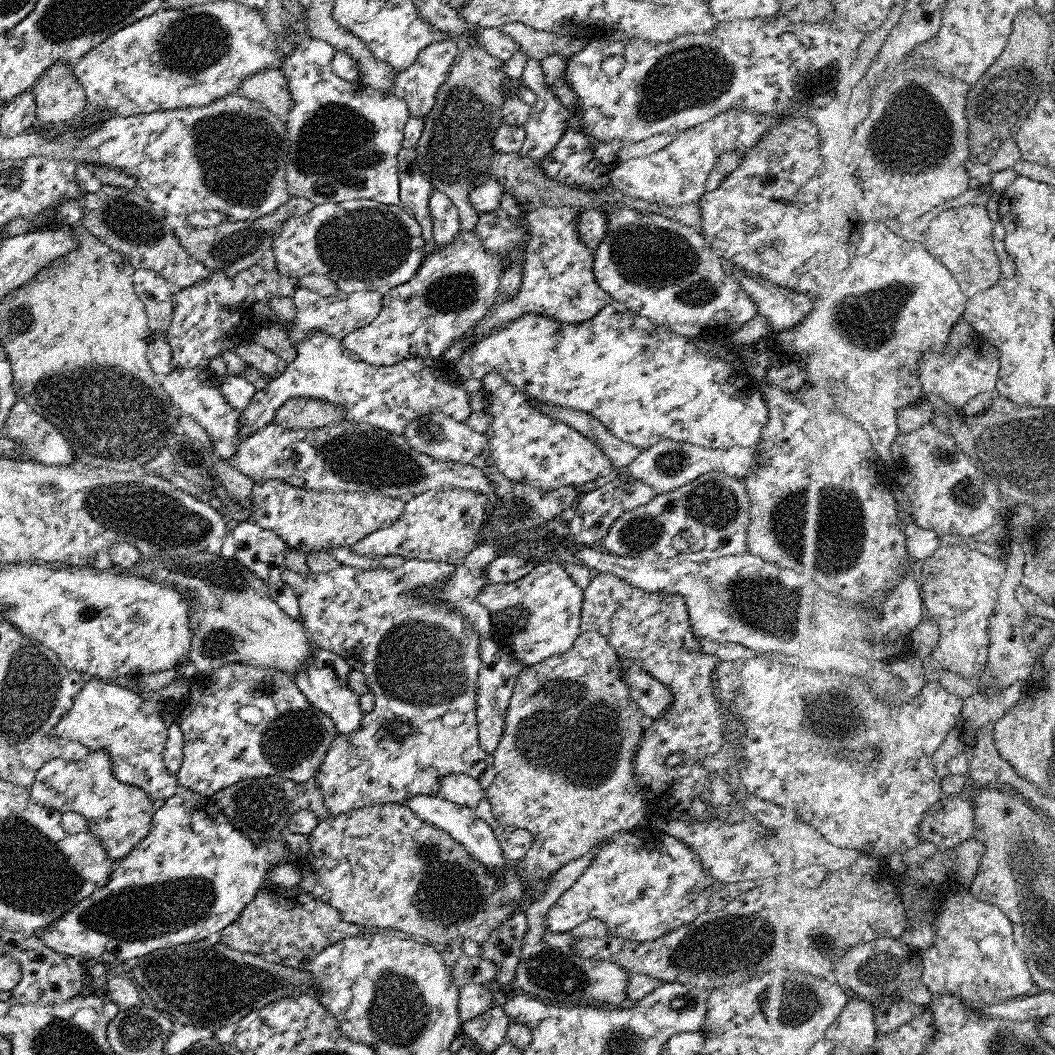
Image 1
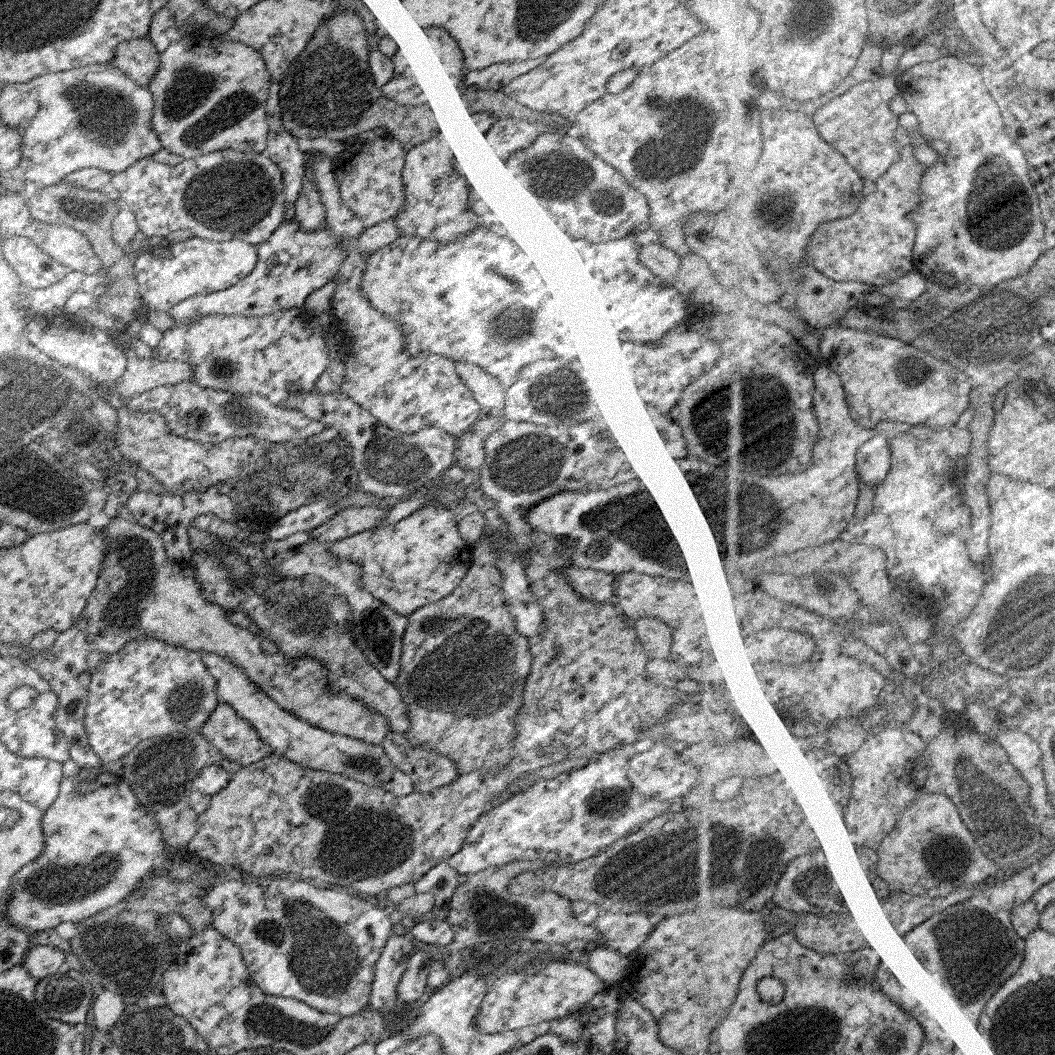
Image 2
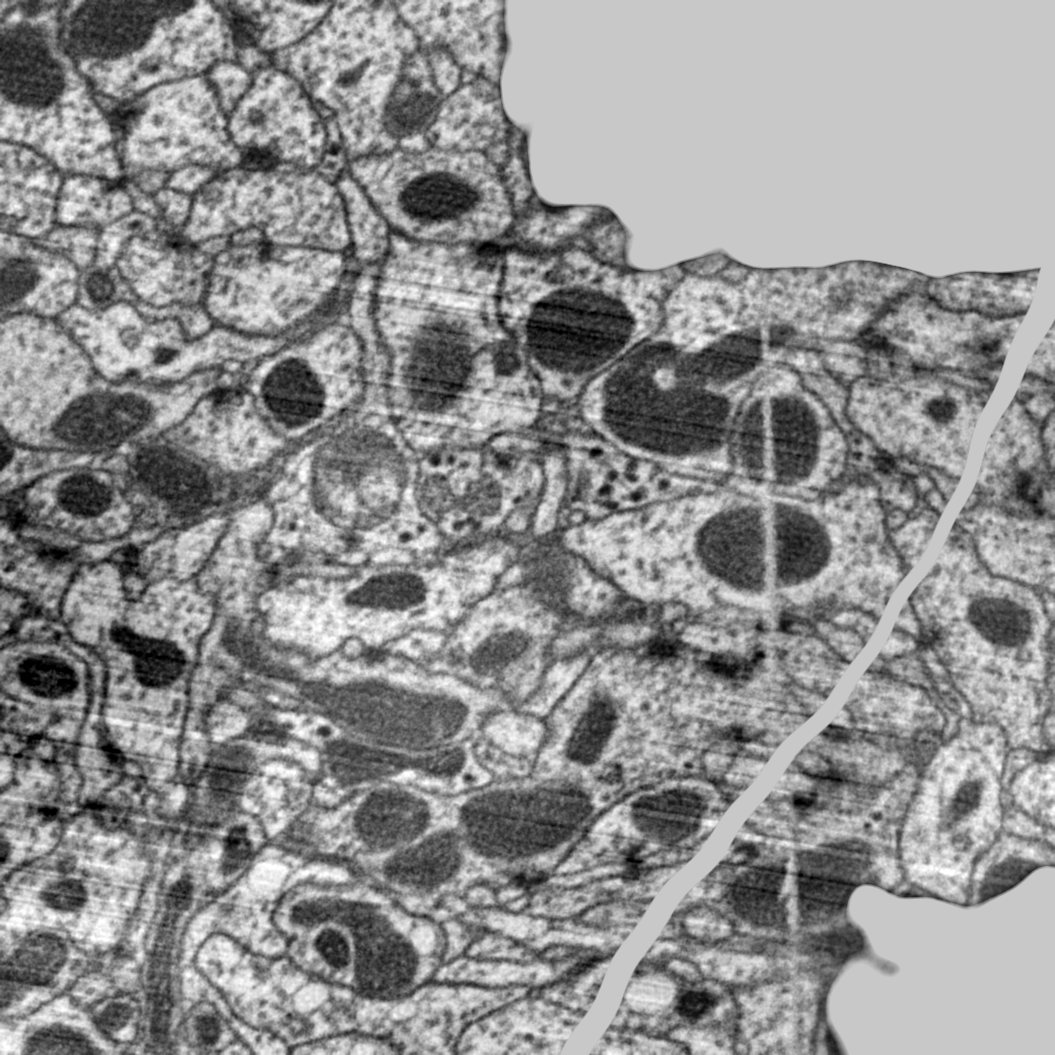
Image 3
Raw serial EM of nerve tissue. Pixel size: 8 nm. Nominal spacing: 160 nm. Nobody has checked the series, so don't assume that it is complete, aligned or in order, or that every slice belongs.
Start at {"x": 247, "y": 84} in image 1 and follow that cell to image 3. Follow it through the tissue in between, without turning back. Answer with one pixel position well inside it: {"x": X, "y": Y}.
{"x": 229, "y": 81}

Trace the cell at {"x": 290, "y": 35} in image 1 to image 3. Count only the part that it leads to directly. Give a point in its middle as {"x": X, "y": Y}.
{"x": 275, "y": 123}

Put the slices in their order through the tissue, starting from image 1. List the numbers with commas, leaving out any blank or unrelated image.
1, 2, 3

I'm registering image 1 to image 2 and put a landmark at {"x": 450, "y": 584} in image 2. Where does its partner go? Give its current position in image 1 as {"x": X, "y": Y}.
{"x": 554, "y": 647}

